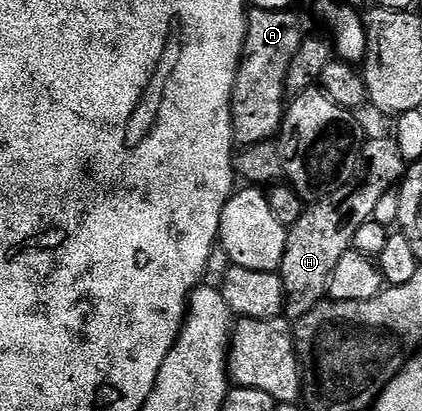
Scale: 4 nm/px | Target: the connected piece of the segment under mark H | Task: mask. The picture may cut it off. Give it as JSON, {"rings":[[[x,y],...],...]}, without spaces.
{"rings":[[[394,138],[371,139],[368,143],[366,140],[359,149],[358,171],[350,181],[323,199],[314,200],[303,210],[301,221],[287,232],[285,253],[277,272],[283,278],[286,318],[294,321],[305,317],[305,313],[328,298],[329,281],[333,269],[337,269],[337,261],[352,250],[351,242],[357,237],[357,229],[374,220],[377,201],[381,201],[381,197],[385,197],[404,175],[405,160]]]}

